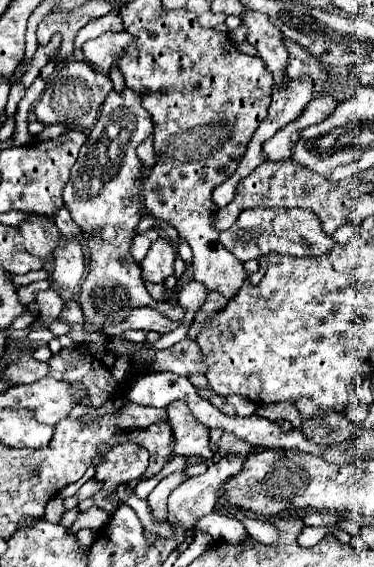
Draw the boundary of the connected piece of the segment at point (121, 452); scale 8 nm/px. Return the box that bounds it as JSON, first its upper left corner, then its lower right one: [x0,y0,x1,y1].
[92,443,148,515]

